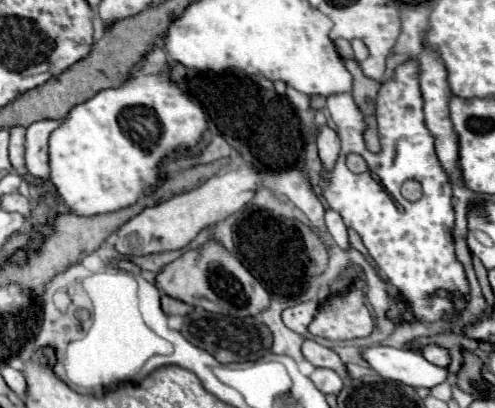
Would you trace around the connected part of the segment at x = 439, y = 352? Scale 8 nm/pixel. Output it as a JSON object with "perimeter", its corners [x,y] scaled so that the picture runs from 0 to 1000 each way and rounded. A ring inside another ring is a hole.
{"perimeter":[[[865,846],[853,855],[853,870],[869,885],[869,890],[881,890],[885,900],[905,900],[909,890],[909,870],[901,865],[901,855],[885,850],[885,846]]]}

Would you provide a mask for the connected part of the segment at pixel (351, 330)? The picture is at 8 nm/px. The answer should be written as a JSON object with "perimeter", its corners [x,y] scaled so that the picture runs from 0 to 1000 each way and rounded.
{"perimeter":[[[715,694],[699,718],[675,723],[651,748],[626,792],[622,811],[675,836],[699,836],[745,824],[754,782],[731,728],[727,694]]]}

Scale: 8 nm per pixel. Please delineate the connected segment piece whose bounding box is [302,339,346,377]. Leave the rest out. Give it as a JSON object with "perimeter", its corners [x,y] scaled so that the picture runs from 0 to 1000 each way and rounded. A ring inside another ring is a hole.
{"perimeter":[[[614,831],[614,846],[610,846],[610,870],[634,895],[634,900],[663,900],[663,904],[675,904],[687,924],[699,924],[699,904],[687,885],[687,875],[663,855],[663,850],[651,850],[642,846],[638,836],[630,831]]]}

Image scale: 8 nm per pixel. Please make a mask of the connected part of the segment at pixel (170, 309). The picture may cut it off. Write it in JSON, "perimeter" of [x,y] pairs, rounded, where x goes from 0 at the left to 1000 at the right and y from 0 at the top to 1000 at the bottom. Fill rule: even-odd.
{"perimeter":[[[327,718],[327,757],[331,757],[335,772],[376,772],[380,767],[376,743],[368,743],[360,733],[347,733],[335,718]]]}

